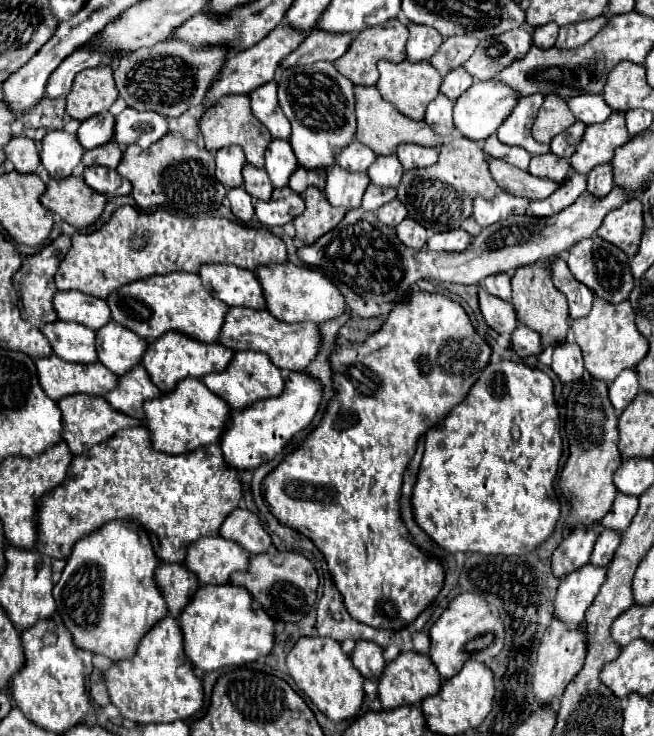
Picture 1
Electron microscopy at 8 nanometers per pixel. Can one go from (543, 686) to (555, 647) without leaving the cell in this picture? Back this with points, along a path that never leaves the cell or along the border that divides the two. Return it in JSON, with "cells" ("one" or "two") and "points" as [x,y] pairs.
{"cells":"one","points":[[551,667]]}

